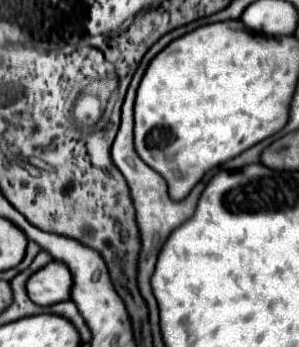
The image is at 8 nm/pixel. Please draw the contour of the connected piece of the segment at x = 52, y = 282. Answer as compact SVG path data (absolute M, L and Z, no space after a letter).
M51 261L49 265L45 265L29 277L27 295L35 305L47 307L69 299L69 285L69 269L65 269L65 265L57 265L55 261Z

